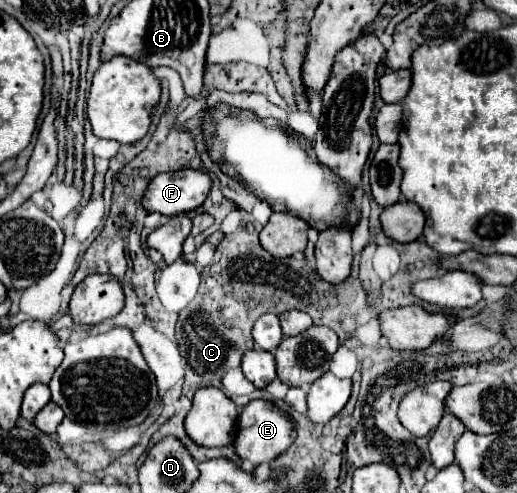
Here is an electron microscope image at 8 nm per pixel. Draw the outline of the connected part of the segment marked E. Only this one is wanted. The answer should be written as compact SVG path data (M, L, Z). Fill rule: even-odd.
M256 399L242 409L238 419L236 439L234 439L234 447L240 459L248 459L252 461L252 465L270 463L274 457L284 453L292 443L294 443L294 423L288 417L288 413L276 407L272 401Z

